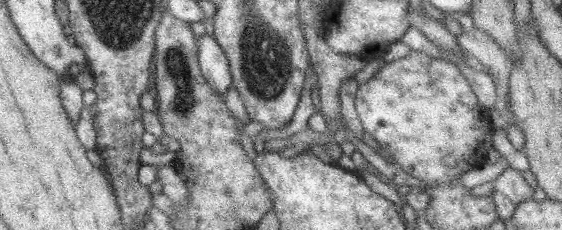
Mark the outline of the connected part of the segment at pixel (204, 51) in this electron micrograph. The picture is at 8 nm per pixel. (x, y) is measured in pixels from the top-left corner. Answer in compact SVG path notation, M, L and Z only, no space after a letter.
M205 32L197 36L197 57L201 73L209 87L224 96L231 86L229 64L223 50Z

